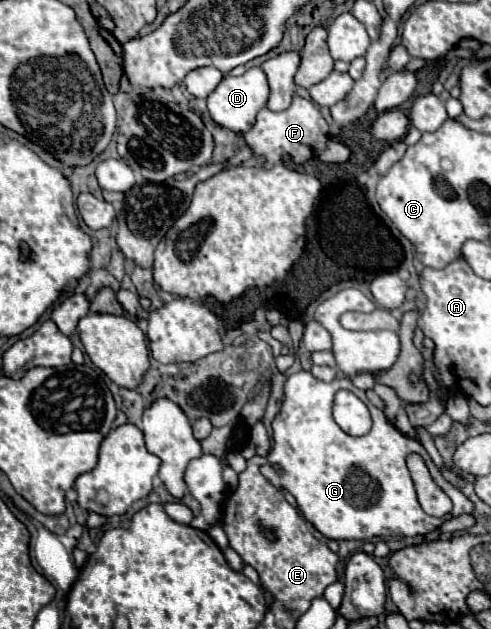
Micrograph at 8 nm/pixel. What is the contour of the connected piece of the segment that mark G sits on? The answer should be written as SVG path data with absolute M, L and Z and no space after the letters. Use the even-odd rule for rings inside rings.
M298 371L290 375L284 385L282 407L272 421L272 449L266 459L278 461L282 473L276 473L270 463L262 465L260 473L276 489L286 489L292 493L306 521L310 521L328 539L366 541L378 535L416 537L438 529L442 523L458 515L474 511L474 503L442 477L442 471L430 459L422 443L398 431L388 421L384 411L376 409L368 401L366 393L354 387L348 377L326 383L316 379L310 371ZM340 389L352 391L368 405L374 425L364 437L352 437L344 433L332 419L332 401ZM414 451L424 457L434 481L454 503L454 509L442 519L430 517L418 503L416 489L406 467L406 455Z

